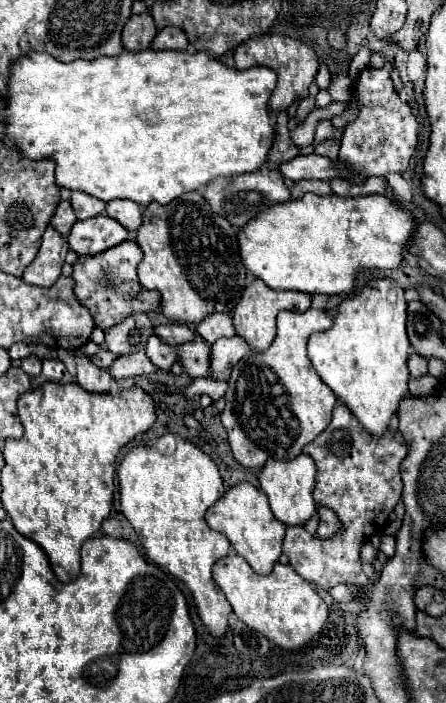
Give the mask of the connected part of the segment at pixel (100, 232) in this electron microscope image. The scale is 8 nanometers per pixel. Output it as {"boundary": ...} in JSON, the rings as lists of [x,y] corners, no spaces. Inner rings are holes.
{"boundary":[[[96,216],[84,222],[78,220],[68,234],[70,248],[80,256],[96,256],[126,240],[130,240],[130,232],[114,224],[108,216]]]}

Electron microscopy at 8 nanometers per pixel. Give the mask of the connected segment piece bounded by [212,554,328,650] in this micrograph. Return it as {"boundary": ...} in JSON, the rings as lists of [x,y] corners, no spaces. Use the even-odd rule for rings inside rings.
{"boundary":[[[230,554],[218,564],[214,564],[214,582],[224,592],[234,614],[250,628],[266,636],[274,646],[284,650],[296,650],[304,646],[328,620],[328,606],[316,594],[312,584],[304,580],[290,564],[276,564],[268,576],[256,574],[250,564],[238,556]]]}

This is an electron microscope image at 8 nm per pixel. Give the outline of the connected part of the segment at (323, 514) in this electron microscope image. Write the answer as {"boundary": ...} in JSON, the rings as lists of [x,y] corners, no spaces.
{"boundary":[[[316,506],[316,514],[318,514],[318,518],[320,518],[320,526],[318,526],[316,534],[318,534],[320,538],[328,538],[328,536],[340,532],[342,526],[340,526],[336,514],[334,514],[330,508],[326,508],[326,506]]]}

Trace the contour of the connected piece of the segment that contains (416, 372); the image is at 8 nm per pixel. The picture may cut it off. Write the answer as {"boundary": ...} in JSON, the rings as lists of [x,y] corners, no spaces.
{"boundary":[[[410,354],[408,356],[408,372],[412,378],[420,378],[424,374],[428,374],[428,366],[426,366],[426,358],[418,356],[418,354]]]}

